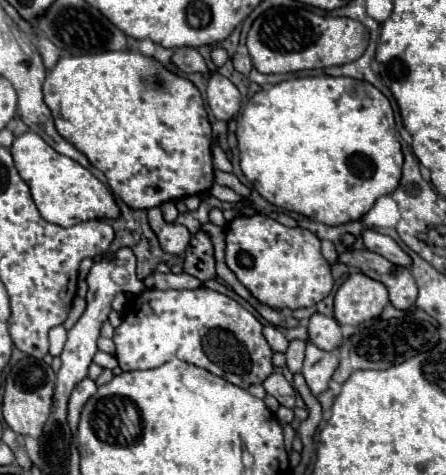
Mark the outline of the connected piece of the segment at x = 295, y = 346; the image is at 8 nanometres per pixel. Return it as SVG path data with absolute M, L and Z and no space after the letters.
M291 340L289 342L289 350L285 352L285 358L287 358L287 368L293 374L295 372L301 372L303 356L305 356L305 342L303 340Z

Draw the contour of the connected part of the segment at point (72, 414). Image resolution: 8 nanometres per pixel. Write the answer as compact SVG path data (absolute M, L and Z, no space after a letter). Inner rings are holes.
M85 378L77 384L77 388L73 390L71 398L69 398L69 412L67 412L67 420L69 420L69 428L75 436L77 432L77 422L79 422L79 414L85 406L85 402L97 392L97 384L91 380L91 378Z

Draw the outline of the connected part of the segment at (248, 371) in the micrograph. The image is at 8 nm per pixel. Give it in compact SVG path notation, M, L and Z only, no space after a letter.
M199 286L193 290L155 290L153 288L133 296L127 304L123 324L115 328L113 342L117 348L115 358L123 372L151 370L151 368L163 366L171 358L181 358L189 364L209 370L215 376L221 376L223 380L239 388L249 388L251 384L259 384L273 372L273 364L271 364L273 350L263 336L263 324L233 298L205 286Z

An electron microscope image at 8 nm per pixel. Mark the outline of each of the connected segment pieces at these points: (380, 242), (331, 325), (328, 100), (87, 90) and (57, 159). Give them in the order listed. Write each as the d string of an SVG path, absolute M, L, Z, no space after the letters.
M369 228L361 232L361 238L363 238L363 244L367 250L385 256L389 262L393 262L397 266L411 266L409 256L401 250L401 246L393 238L379 234L375 230L369 230Z
M313 314L309 320L309 340L321 350L335 350L341 342L341 326L335 318L325 314Z
M294 76L257 92L237 116L237 140L241 170L253 188L271 204L339 226L359 220L377 198L399 186L404 158L395 132L389 100L369 82L333 76Z
M131 50L65 56L47 74L45 104L53 112L57 132L83 152L95 170L103 172L111 190L133 210L149 210L163 202L203 194L213 184L211 124L203 98L193 82L169 72L155 58Z
M25 132L11 144L11 156L19 176L27 182L31 196L41 216L59 226L73 226L91 218L119 218L119 206L115 204L103 182L75 160L57 154L41 136Z

